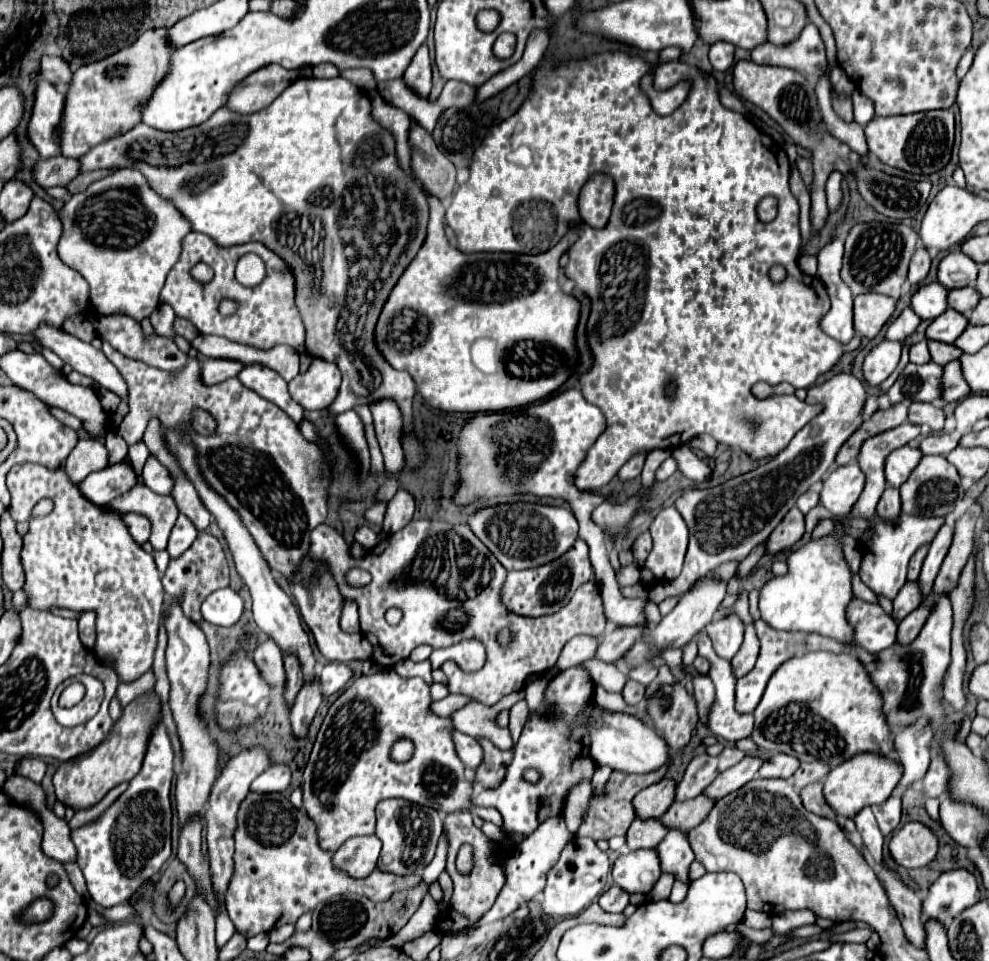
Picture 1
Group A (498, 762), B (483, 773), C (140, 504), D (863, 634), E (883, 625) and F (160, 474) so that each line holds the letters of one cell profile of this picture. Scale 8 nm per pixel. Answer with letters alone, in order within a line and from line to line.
A B
C
D E
F

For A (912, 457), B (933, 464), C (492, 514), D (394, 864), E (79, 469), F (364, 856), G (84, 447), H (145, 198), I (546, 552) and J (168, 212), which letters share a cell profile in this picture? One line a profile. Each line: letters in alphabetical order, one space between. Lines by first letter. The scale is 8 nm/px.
A
B
C I
D
E G
F
H J

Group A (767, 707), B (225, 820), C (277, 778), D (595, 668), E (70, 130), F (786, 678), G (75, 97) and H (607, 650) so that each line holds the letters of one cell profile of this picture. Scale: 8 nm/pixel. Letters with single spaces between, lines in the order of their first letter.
A F
B
C
D
E G
H

